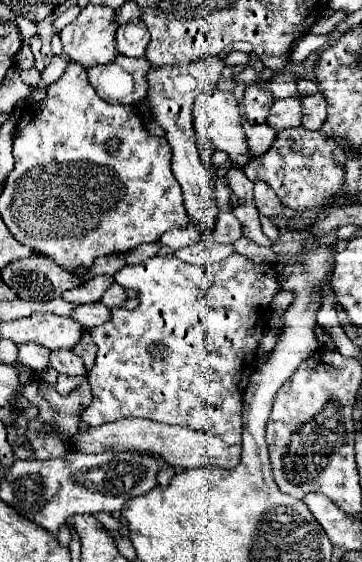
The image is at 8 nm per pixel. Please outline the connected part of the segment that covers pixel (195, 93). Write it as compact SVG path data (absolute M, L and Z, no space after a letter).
M209 59L209 61L191 63L191 65L159 67L159 69L151 69L147 73L147 81L149 81L147 99L151 103L151 111L153 111L155 121L167 133L167 141L173 149L173 175L183 189L187 215L199 227L203 241L213 241L213 231L215 231L219 209L217 209L217 199L215 199L215 177L207 171L207 167L201 161L199 151L195 147L191 105L193 105L195 97L199 97L199 93L205 93L217 85L223 67L225 65L221 59Z

